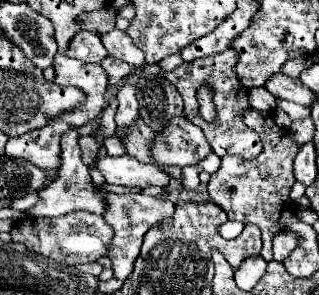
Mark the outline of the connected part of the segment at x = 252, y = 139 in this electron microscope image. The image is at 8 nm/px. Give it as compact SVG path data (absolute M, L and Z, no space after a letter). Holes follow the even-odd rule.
M231 49L219 53L219 55L211 55L211 57L201 57L189 63L183 63L181 67L165 73L165 77L179 89L183 103L185 103L185 117L195 123L197 127L203 129L205 137L211 143L213 153L217 153L219 157L225 155L239 155L243 159L255 159L262 151L262 142L259 135L245 127L243 123L243 113L250 107L247 99L247 89L239 83L239 79L235 79L233 73L233 65L235 65L235 53ZM201 83L209 83L214 90L213 101L216 106L217 118L215 123L203 123L203 119L197 113L197 99L195 99L195 91Z

